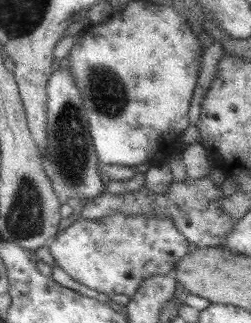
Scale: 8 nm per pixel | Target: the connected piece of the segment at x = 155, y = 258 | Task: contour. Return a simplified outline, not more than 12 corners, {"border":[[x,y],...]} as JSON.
{"border":[[151,214],[77,219],[45,245],[102,294],[133,298],[188,241]]}

